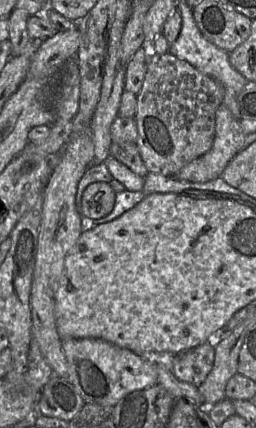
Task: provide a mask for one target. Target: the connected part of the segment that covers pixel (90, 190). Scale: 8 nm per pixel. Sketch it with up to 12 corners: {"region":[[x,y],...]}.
{"region":[[107,182],[82,194],[82,215],[100,219],[114,207],[116,191]]}

